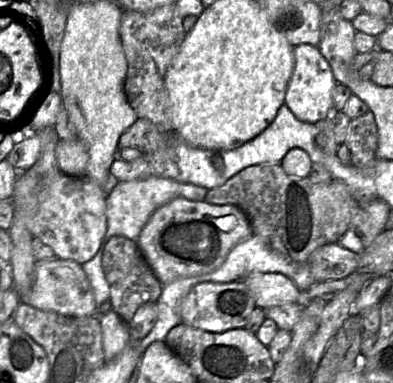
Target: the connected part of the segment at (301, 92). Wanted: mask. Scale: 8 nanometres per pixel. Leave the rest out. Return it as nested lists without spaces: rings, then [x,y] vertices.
[[[300,44],[294,47],[294,69],[287,86],[285,104],[300,121],[315,124],[333,112],[332,93],[337,82],[331,67],[317,46]]]

